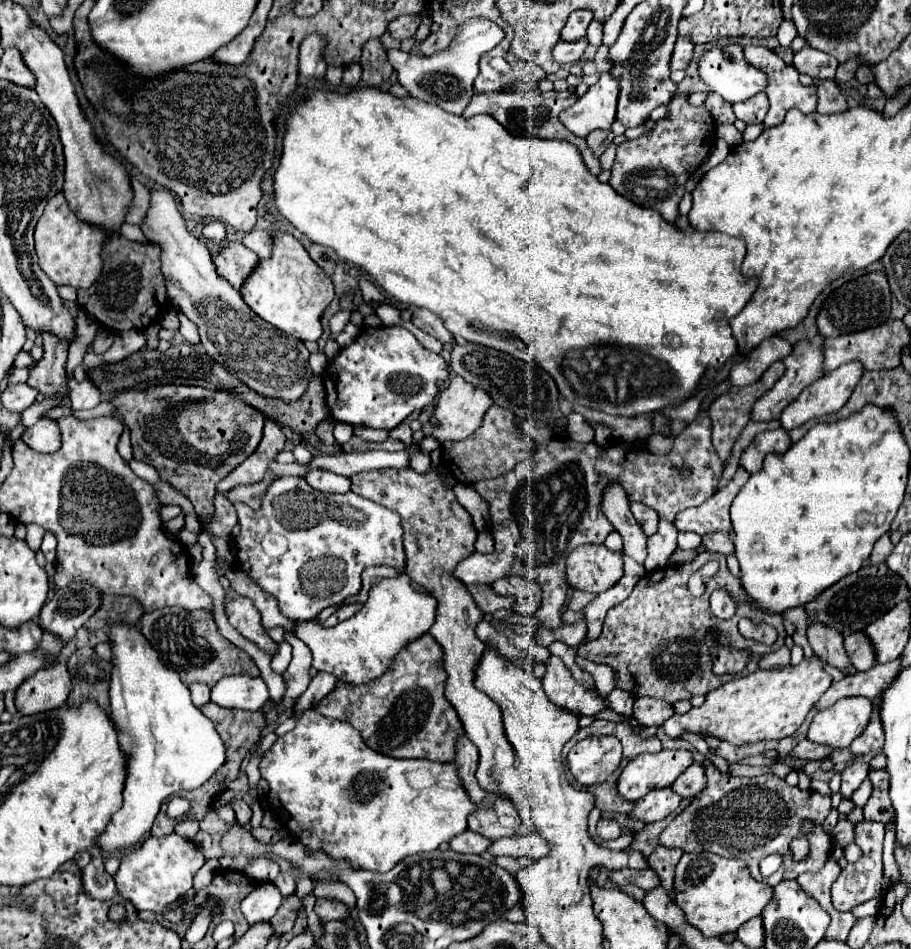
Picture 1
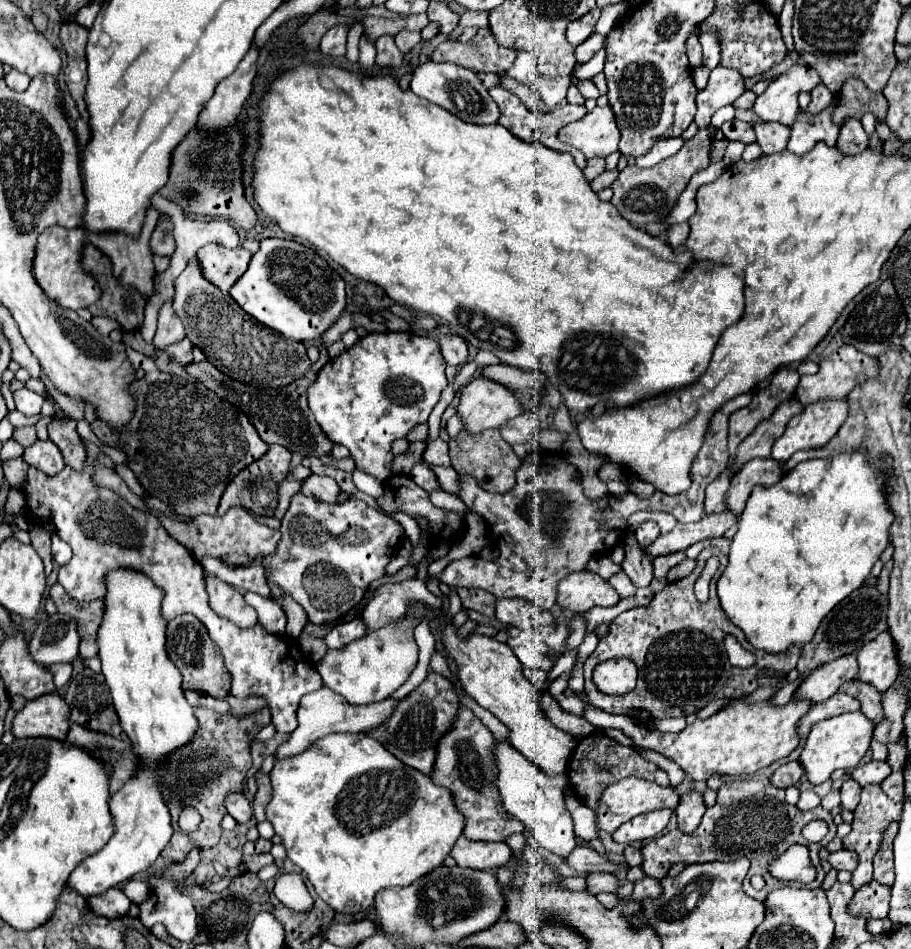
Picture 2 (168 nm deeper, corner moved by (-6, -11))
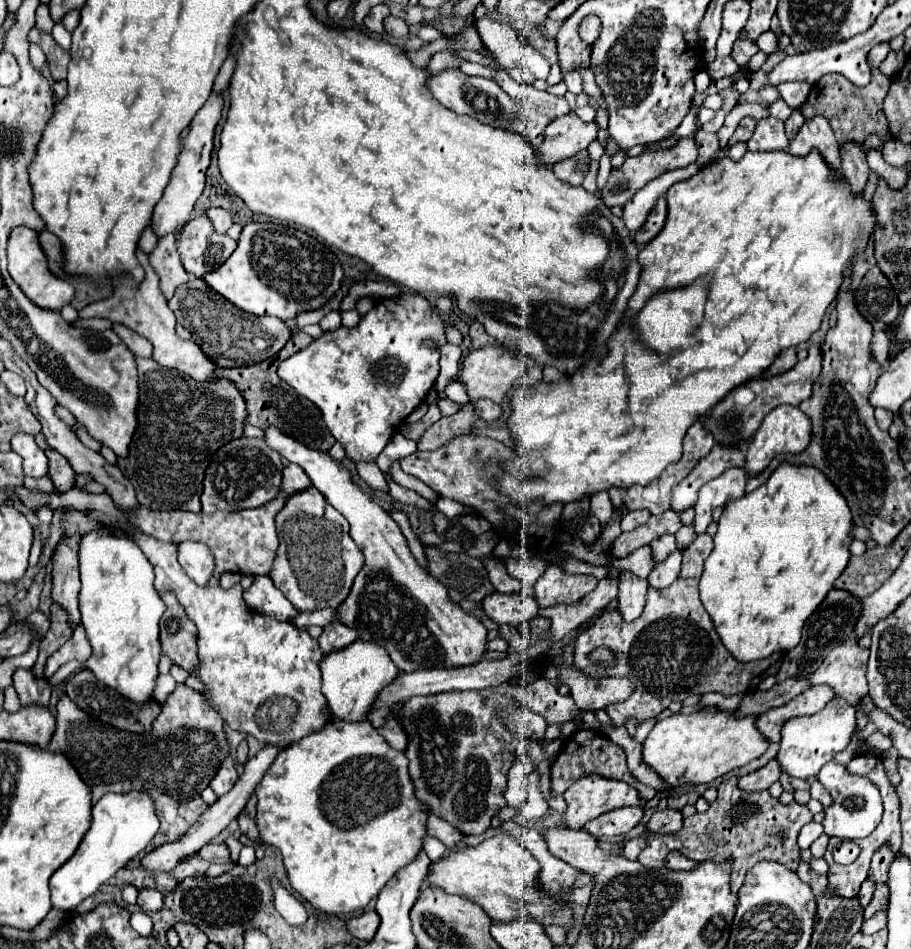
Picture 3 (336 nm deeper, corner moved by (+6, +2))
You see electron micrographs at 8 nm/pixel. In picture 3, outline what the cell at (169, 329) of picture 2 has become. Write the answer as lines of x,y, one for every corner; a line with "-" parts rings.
163,235
157,241
157,247
149,253
149,263
155,269
157,277
161,279
161,291
165,299
171,299
179,281
187,281
189,273
183,269
179,253
177,253
177,239
175,235

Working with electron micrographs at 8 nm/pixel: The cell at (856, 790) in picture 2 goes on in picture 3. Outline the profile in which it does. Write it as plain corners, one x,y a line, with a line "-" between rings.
831,761
819,771
817,779
833,797
833,805
825,809
825,821
823,821
827,835
841,839
861,839
867,837
869,831
873,831
879,825
883,815
883,803
879,789
867,777
857,777
849,773
843,765

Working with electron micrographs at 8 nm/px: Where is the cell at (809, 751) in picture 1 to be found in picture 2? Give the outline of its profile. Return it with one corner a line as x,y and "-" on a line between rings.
789,762
783,764
781,768
775,770
775,774
771,776
771,784
777,788
789,788
789,786
797,786
799,778
803,776
803,768
799,762

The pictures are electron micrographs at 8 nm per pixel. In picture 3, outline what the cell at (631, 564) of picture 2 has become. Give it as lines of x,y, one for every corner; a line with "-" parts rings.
621,571
617,599
619,599
619,611
625,621
633,621
641,615
645,607
645,591
647,591
647,579
641,579
631,571

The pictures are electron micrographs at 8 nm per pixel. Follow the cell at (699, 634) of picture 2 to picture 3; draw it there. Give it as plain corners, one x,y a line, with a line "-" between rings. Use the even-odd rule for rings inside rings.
701,533
685,551
683,551
683,569
679,573
679,577
665,589
657,589
651,587
647,589
647,605
641,613
641,617
637,617
631,623
625,623
621,619
621,613
617,609
607,609
595,623
593,627
589,627
587,631
583,631
577,641
575,641
575,667
595,679
607,677
627,677
633,681
635,691
629,695
629,699
621,701
621,703
611,703
607,705
607,715
613,719
615,725
623,725
623,721
627,717
637,717
637,721
645,721
649,717
659,715
663,709
667,709
673,701
683,701
689,695
705,695
709,691
719,691
725,695
733,695
733,693
747,693
757,689
757,685
769,677
775,675
781,667
781,653
773,653
769,659
757,659
757,661
749,661
749,663
737,663
737,659
733,659
733,655
729,655
729,651
725,649
725,645
721,643
713,621
709,617
709,613
705,611
701,599
699,599
699,579
703,573
703,563
709,557
713,549
713,537
709,533
-
595,647
609,647
615,655
617,655
617,665
611,668
601,667
597,663
591,663
587,659
589,651
593,651

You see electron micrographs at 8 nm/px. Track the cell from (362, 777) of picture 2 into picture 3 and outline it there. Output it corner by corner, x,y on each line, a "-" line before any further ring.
331,719
325,731
307,735
301,743
293,743
293,747
285,747
263,775
255,789
259,835
265,843
281,851
291,887
315,909
333,915
355,913
381,891
399,867
417,859
417,851
423,849
425,823
431,811
429,805
417,799
407,763
407,757
391,749
369,721
345,723

